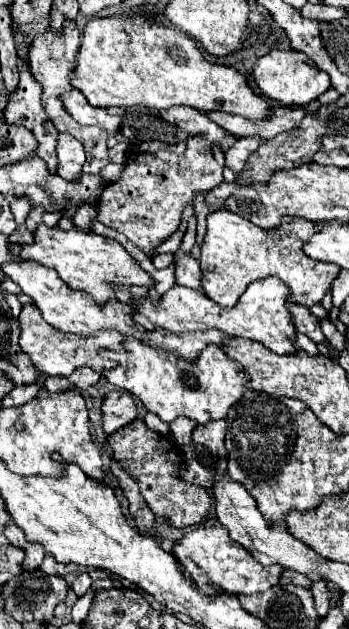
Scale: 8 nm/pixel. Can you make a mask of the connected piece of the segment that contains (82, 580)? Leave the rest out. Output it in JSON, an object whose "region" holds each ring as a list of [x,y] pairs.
{"region":[[[82,571],[82,573],[76,577],[76,581],[72,583],[72,591],[74,591],[78,597],[82,597],[82,595],[90,589],[90,585],[92,585],[90,575],[88,575],[86,571]]]}

